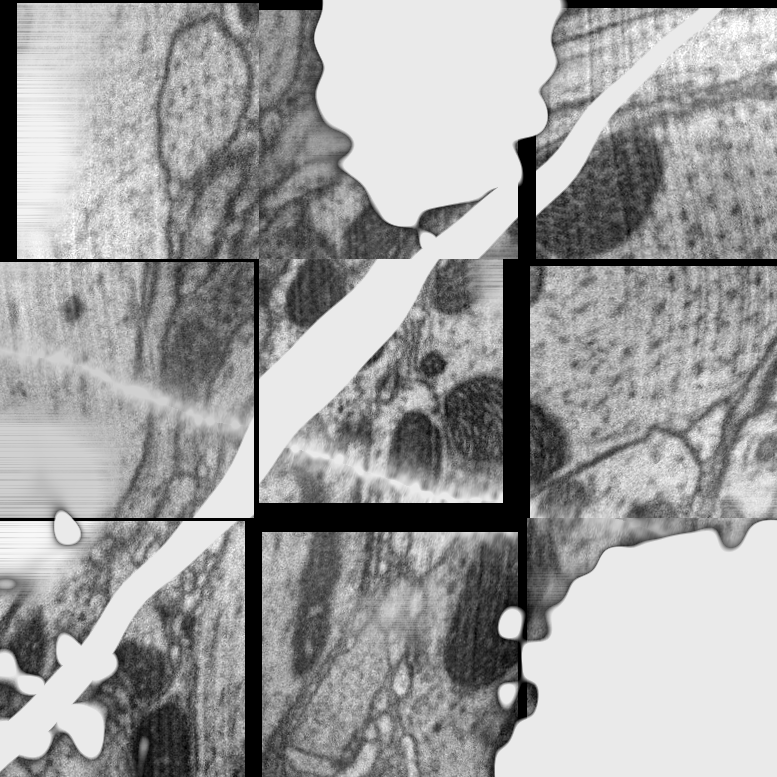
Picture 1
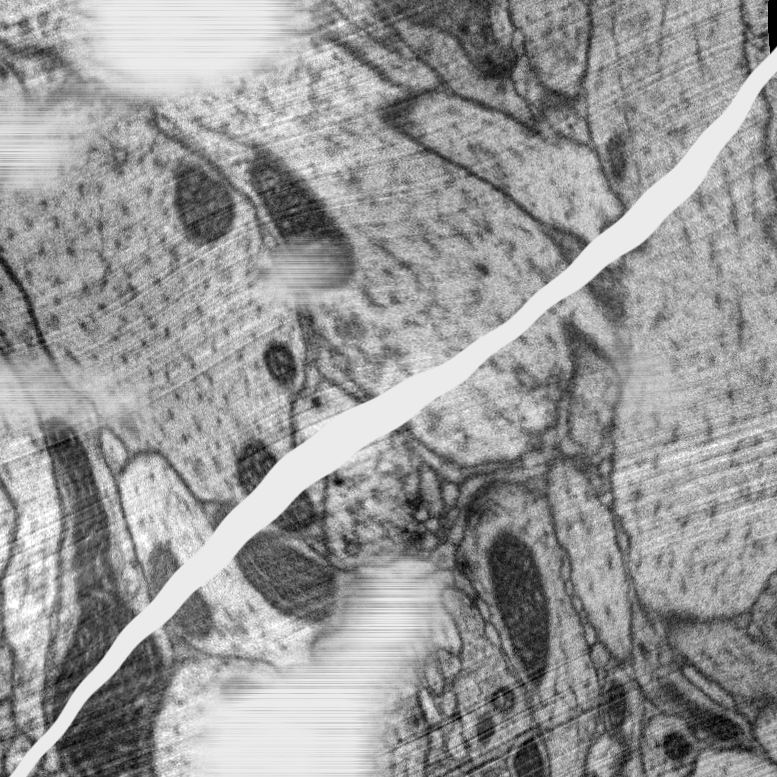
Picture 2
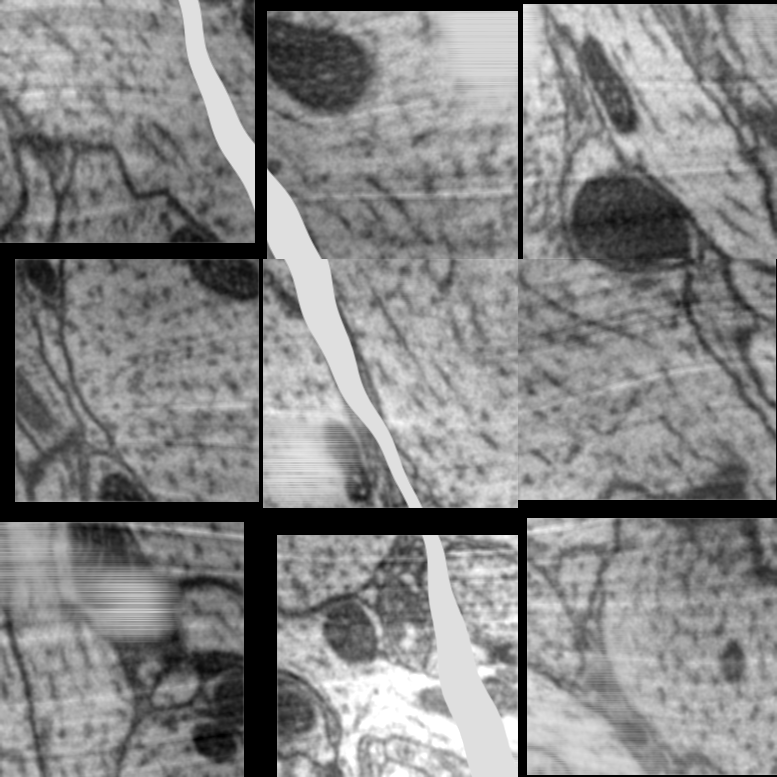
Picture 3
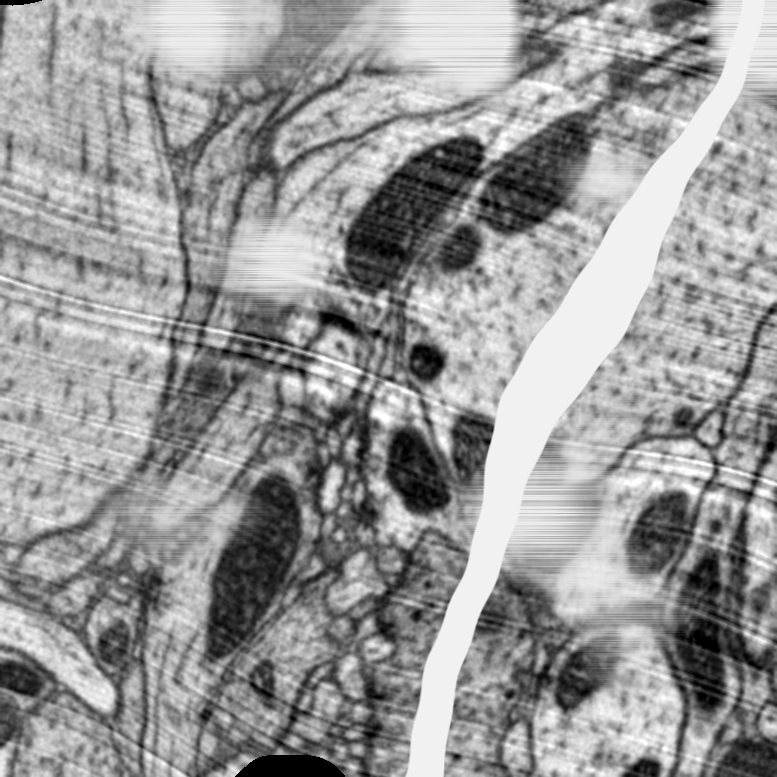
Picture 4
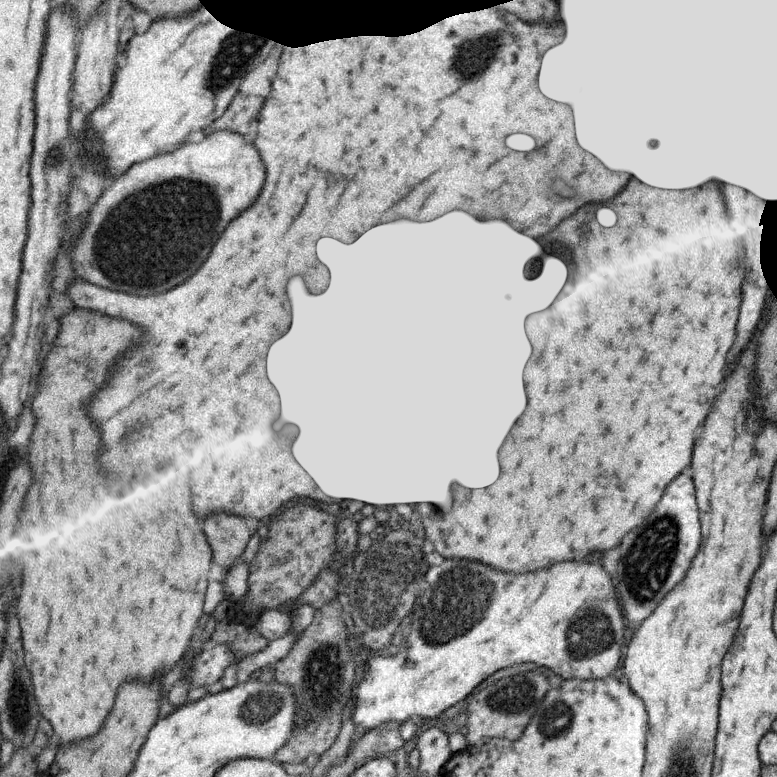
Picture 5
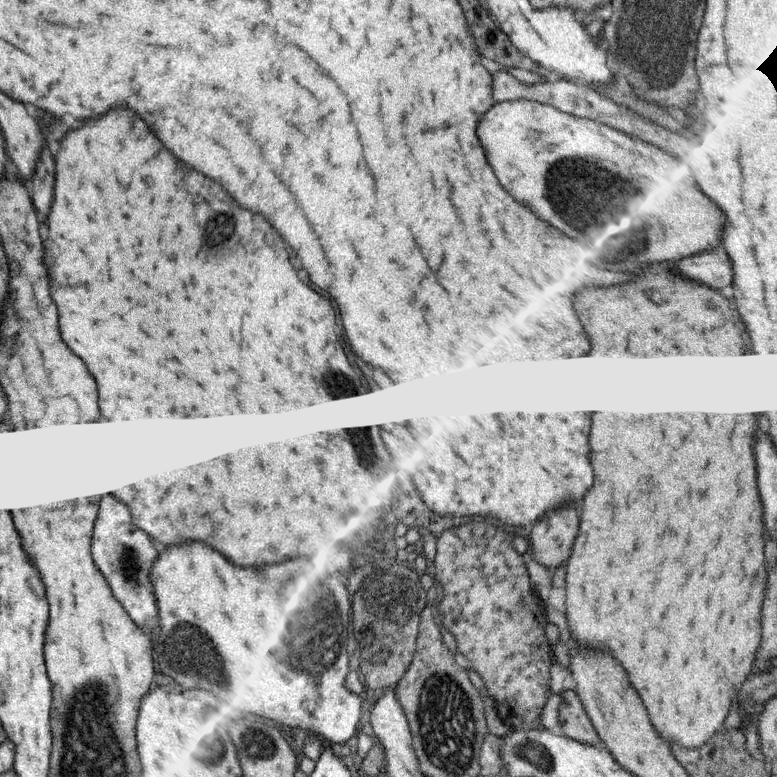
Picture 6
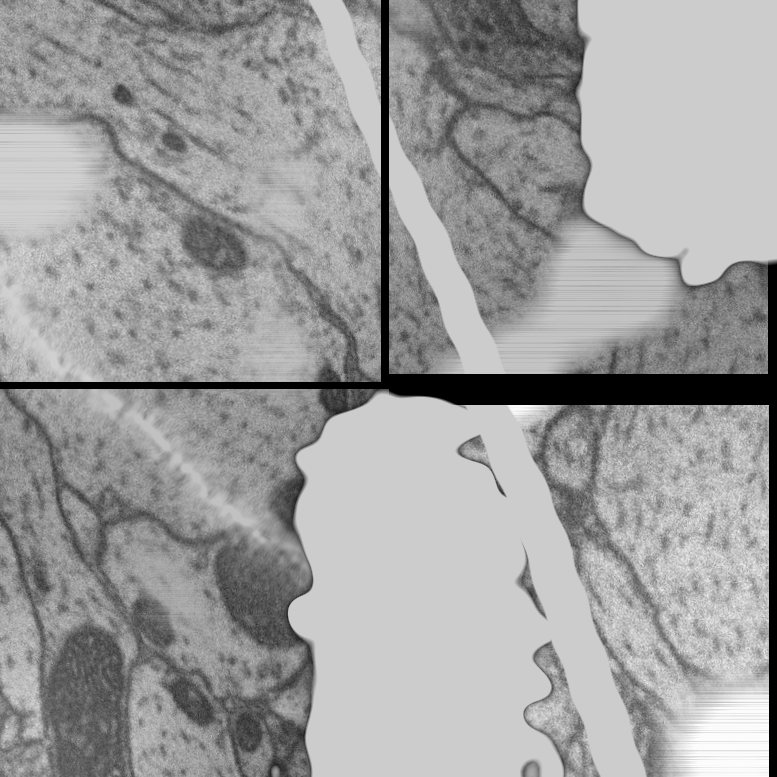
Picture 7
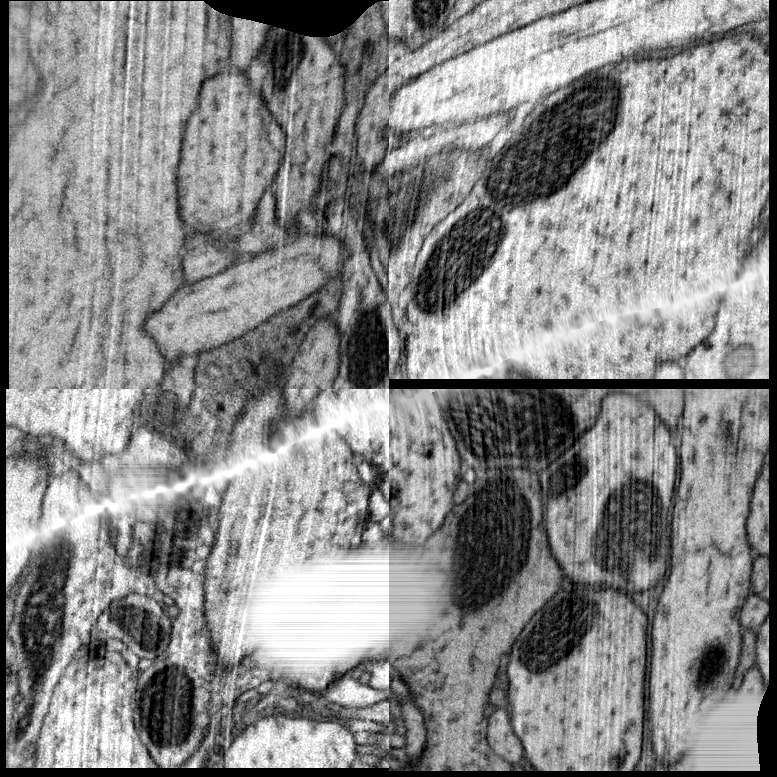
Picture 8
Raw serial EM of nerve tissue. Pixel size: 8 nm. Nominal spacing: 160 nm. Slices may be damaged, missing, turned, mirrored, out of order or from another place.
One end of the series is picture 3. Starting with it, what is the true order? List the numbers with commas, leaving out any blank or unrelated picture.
3, 5, 6, 7, 2, 4, 1, 8

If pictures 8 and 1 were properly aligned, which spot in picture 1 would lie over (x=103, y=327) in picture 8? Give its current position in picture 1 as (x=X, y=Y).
(x=62, y=330)

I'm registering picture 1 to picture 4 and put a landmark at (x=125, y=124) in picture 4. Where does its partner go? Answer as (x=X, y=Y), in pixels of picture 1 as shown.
(x=134, y=122)

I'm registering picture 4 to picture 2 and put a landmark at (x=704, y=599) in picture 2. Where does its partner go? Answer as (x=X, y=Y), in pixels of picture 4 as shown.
(x=29, y=555)

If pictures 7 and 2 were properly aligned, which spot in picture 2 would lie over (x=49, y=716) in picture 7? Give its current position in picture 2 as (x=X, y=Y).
(x=61, y=759)

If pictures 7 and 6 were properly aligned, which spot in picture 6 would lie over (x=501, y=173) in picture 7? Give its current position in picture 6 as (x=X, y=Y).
(x=497, y=158)

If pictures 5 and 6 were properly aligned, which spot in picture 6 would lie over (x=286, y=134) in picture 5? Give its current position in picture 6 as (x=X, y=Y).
(x=484, y=102)

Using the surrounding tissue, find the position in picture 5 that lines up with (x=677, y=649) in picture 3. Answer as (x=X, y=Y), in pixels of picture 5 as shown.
(x=133, y=635)

